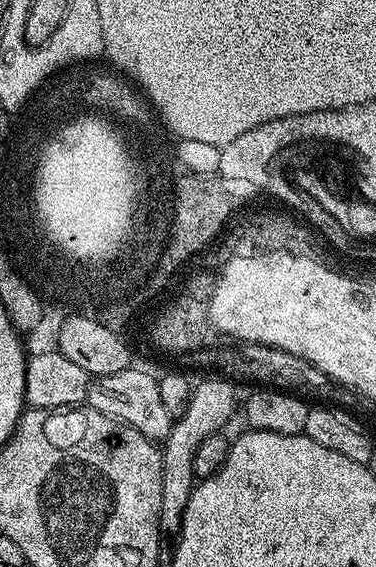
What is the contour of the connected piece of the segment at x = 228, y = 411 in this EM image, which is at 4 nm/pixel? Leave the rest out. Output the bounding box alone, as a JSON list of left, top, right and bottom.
[158,375,240,534]

